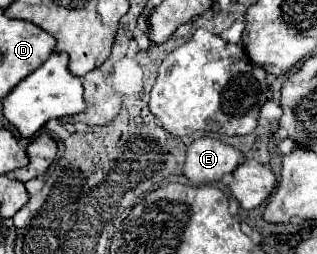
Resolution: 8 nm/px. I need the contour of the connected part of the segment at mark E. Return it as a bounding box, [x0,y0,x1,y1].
[185,137,245,185]

